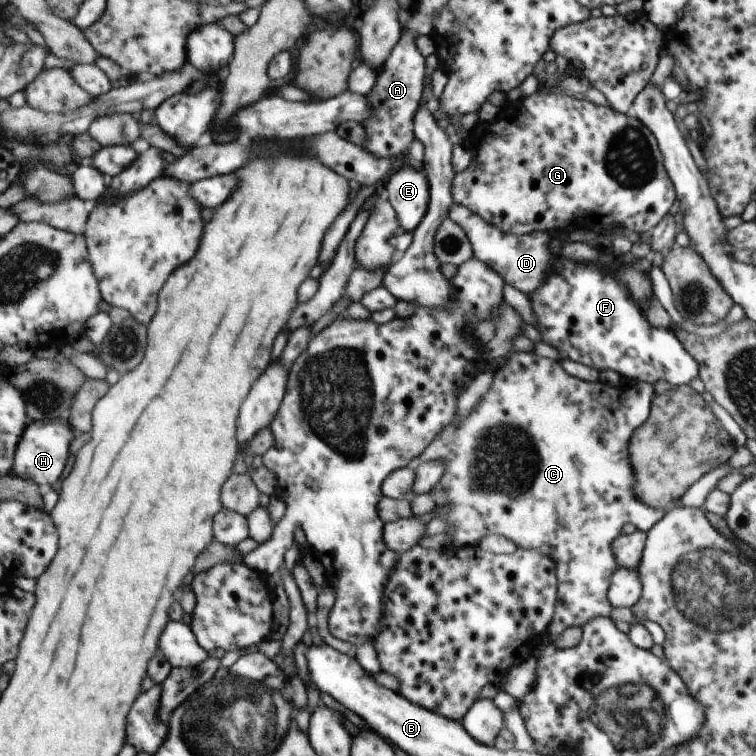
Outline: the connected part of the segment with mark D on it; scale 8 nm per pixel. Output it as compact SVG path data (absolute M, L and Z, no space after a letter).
M455 202L451 203L448 218L464 230L470 242L472 256L502 275L504 284L509 284L511 288L526 296L535 293L546 282L554 268L558 256L549 251L548 242L552 238L547 235L547 231L535 231L526 235L502 232L495 225L483 221L480 216L467 210L467 207Z

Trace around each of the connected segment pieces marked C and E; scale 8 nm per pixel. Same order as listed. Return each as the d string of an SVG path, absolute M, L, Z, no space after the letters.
M519 351L509 352L509 354L506 355L503 364L496 366L494 360L492 359L489 360L489 365L486 368L487 369L489 368L492 371L491 383L489 385L489 389L487 390L487 392L485 392L479 397L479 399L475 402L473 409L469 412L469 414L467 414L467 416L462 418L459 417L458 415L455 415L455 422L451 422L451 426L447 425L447 430L443 430L443 434L439 434L439 438L435 438L435 442L431 441L431 446L427 445L427 454L423 454L423 458L416 457L415 460L411 462L411 464L408 467L413 469L419 463L425 461L439 461L443 463L444 469L441 478L439 478L438 480L438 484L433 486L432 489L427 494L429 495L429 498L435 503L435 508L437 508L437 505L439 507L441 507L442 505L448 505L448 511L444 514L444 518L439 518L439 519L445 520L445 522L447 522L448 524L446 534L453 548L473 546L477 544L477 542L479 542L480 539L486 537L487 535L499 535L502 536L503 538L510 539L510 541L514 543L514 545L517 548L539 551L543 556L549 557L554 562L554 570L555 572L557 572L557 579L558 579L557 604L555 605L555 610L554 610L554 620L550 622L550 629L548 630L548 634L547 634L548 640L553 642L556 637L558 637L565 629L568 629L569 627L581 628L581 626L585 625L586 622L590 621L592 618L609 617L609 612L611 612L611 609L613 608L610 605L610 601L609 601L609 586L613 574L615 570L617 570L618 568L617 562L613 558L614 538L618 536L619 531L621 530L621 526L623 526L623 524L625 524L626 522L633 524L637 530L646 533L649 529L653 528L654 524L663 516L664 513L663 511L644 505L642 502L639 502L639 499L637 499L636 496L633 494L631 488L633 482L633 471L632 468L630 467L628 461L628 454L627 454L627 445L631 434L633 434L633 431L638 426L641 426L641 424L643 424L646 421L646 418L650 414L650 401L653 400L654 387L650 383L645 383L645 382L640 382L639 384L633 384L633 385L621 385L620 387L623 389L623 396L621 396L621 408L619 408L619 387L612 387L611 385L608 385L607 383L603 383L599 380L592 383L588 383L586 381L577 379L576 377L572 377L566 374L561 369L559 361L552 360L546 357L541 357L535 355L532 352L526 352L526 353L522 353Z
M407 159L407 162L403 162L401 168L395 174L389 176L389 180L385 184L387 202L393 207L396 219L403 232L412 233L421 224L426 213L429 212L430 185L422 167Z

